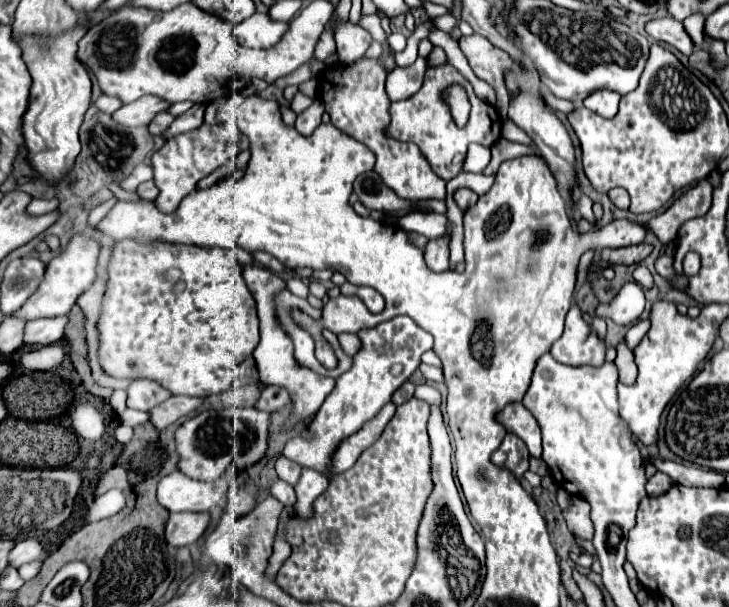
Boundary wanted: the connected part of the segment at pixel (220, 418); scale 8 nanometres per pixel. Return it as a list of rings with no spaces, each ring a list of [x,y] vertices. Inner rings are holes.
[[[226,407],[198,413],[176,429],[176,469],[198,481],[216,481],[224,475],[230,463],[234,463],[238,469],[254,465],[268,449],[268,421],[270,413],[258,409]]]

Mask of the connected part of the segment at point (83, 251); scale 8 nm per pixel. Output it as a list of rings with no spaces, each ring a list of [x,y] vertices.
[[[84,235],[72,237],[68,247],[46,265],[46,273],[44,273],[42,283],[38,285],[38,291],[34,291],[34,295],[28,297],[28,301],[14,313],[14,317],[22,319],[22,321],[32,321],[32,319],[40,319],[40,317],[66,315],[76,305],[76,299],[92,285],[98,253],[100,253],[98,243],[86,239]]]

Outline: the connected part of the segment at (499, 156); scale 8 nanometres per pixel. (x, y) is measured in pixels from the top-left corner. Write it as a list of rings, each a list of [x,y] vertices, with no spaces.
[[[498,139],[492,145],[492,161],[488,163],[488,167],[482,173],[494,175],[502,161],[516,159],[516,157],[522,157],[522,155],[540,155],[540,151],[534,145],[518,145],[518,143],[512,143],[508,139]]]

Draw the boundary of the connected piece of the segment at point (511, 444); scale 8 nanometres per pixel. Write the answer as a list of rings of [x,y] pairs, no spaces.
[[[508,433],[498,451],[492,455],[492,461],[496,465],[510,469],[516,477],[522,477],[528,471],[528,459],[530,453],[526,449],[526,443],[514,433]]]

